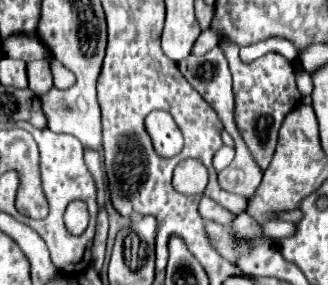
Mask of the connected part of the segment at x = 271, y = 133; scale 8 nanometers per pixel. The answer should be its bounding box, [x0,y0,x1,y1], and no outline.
[220,38,300,170]

